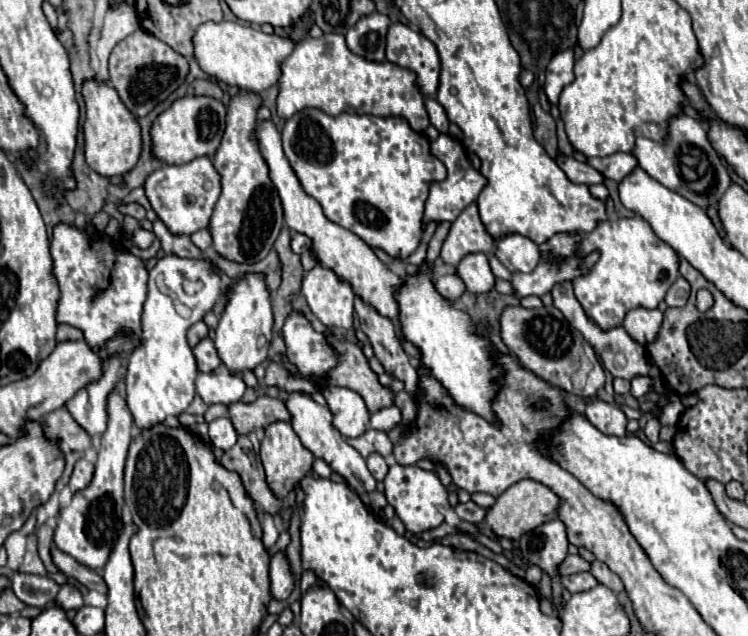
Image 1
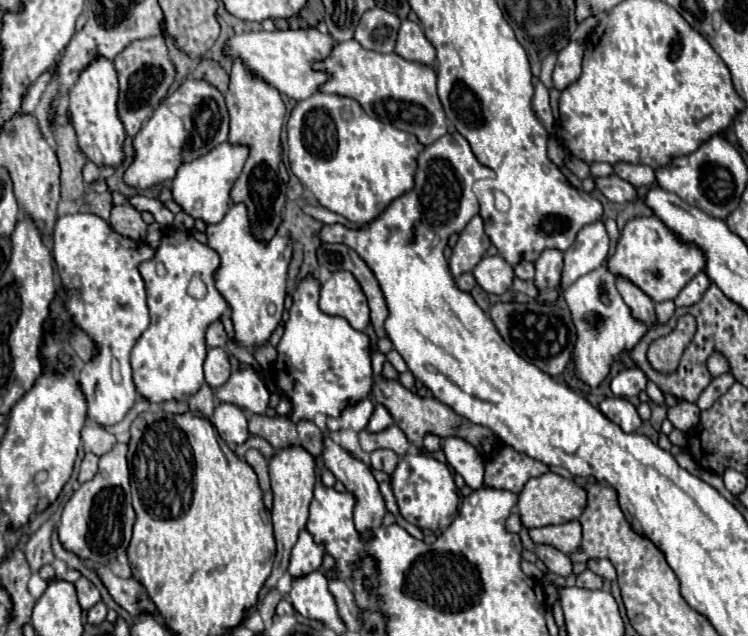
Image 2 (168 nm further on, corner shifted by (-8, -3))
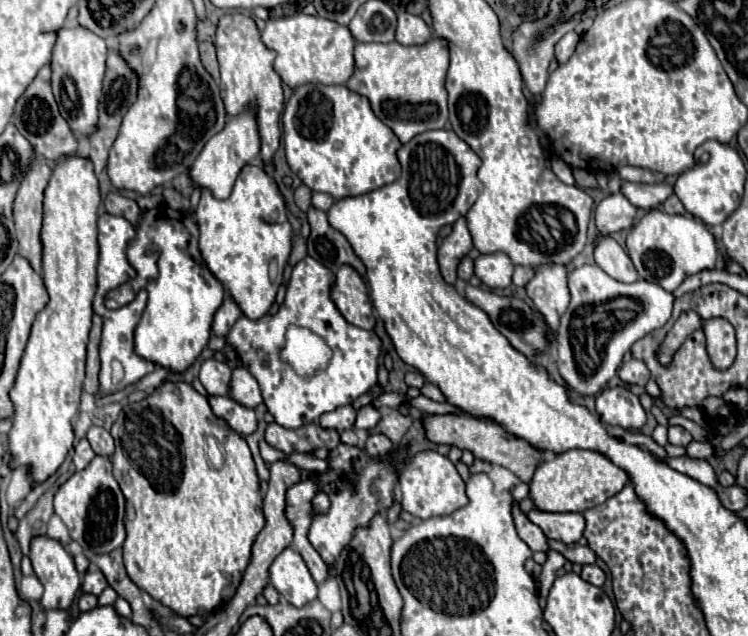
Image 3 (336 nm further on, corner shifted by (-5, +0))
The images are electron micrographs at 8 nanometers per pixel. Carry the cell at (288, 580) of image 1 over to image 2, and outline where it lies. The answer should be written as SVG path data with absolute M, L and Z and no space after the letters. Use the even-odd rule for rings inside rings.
M304 530L304 532L300 532L298 542L292 550L288 572L290 572L290 576L302 576L304 572L320 570L322 560L324 560L324 544L314 542L312 534Z

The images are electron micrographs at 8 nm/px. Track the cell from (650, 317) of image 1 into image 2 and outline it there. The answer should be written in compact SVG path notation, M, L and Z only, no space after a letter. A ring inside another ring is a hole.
M616 276L616 288L618 288L620 296L624 298L624 302L632 308L632 314L638 320L648 320L652 324L652 316L654 316L652 298L648 294L644 294L636 284L632 284L624 276Z

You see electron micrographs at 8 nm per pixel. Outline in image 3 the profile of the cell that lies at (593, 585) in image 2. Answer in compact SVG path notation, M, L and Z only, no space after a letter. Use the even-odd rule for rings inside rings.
M585 565L581 571L581 577L595 587L601 587L605 583L605 573L597 565Z

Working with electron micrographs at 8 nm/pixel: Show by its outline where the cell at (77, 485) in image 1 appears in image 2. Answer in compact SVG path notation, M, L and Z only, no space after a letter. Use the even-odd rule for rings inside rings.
M88 452L88 454L82 458L78 480L80 480L80 482L92 480L92 476L96 474L96 468L98 468L98 456L96 456L96 454L92 454L92 452Z

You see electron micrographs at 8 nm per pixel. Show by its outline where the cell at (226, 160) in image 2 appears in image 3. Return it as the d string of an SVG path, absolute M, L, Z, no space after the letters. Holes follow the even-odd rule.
M247 111L243 115L229 117L225 129L207 141L203 151L197 155L197 159L189 167L189 177L195 187L209 189L213 197L225 199L231 195L231 189L241 169L249 161L253 161L257 155L259 155L259 133L257 133L257 123L255 123L255 113Z

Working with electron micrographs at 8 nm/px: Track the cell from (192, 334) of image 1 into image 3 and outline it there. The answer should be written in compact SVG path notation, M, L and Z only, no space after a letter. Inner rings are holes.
M227 297L223 301L223 305L219 307L219 311L215 313L215 319L213 319L213 329L211 333L215 337L225 337L229 333L229 329L235 325L237 317L241 317L241 311L239 307L235 305L235 301L231 297Z

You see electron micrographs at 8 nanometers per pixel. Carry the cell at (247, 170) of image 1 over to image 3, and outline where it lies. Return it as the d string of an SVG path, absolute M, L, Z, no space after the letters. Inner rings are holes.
M235 13L221 17L217 25L217 59L221 67L221 97L225 103L225 111L229 117L241 115L245 111L255 113L259 137L261 137L261 151L259 151L259 163L271 165L275 151L279 149L279 115L283 111L283 89L281 89L281 77L273 69L275 53L269 51L261 39L259 29L255 21L247 15Z

